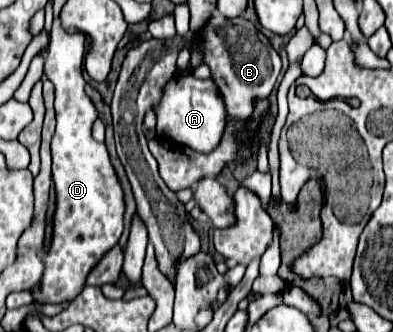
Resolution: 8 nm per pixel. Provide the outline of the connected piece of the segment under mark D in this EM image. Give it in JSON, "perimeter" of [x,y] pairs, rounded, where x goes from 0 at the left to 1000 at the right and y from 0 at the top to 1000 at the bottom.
{"perimeter":[[[135,60],[130,139],[115,169],[115,229],[140,253],[145,392],[130,428],[135,548],[145,566],[145,633],[135,663],[135,729],[115,771],[115,819],[89,880],[89,910],[145,916],[186,904],[216,867],[216,837],[262,765],[303,729],[313,699],[313,572],[282,500],[267,434],[232,416],[232,380],[247,331],[216,283],[211,235],[216,102],[165,96],[155,60]]]}

